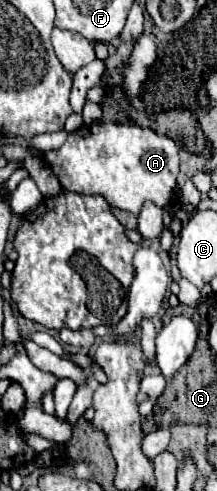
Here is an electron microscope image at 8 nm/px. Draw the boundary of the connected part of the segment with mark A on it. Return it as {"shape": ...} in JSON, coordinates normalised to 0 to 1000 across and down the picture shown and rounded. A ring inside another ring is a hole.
{"shape":[[[419,251],[382,255],[373,263],[318,271],[309,287],[253,308],[180,308],[207,320],[235,348],[281,369],[290,385],[373,393],[373,397],[465,397],[484,409],[539,426],[576,426],[594,434],[641,434],[668,409],[714,413],[724,422],[760,426],[797,397],[806,397],[806,365],[825,356],[825,299],[797,283],[760,275],[724,275],[696,263],[659,263],[641,255],[539,255],[539,251]]]}

